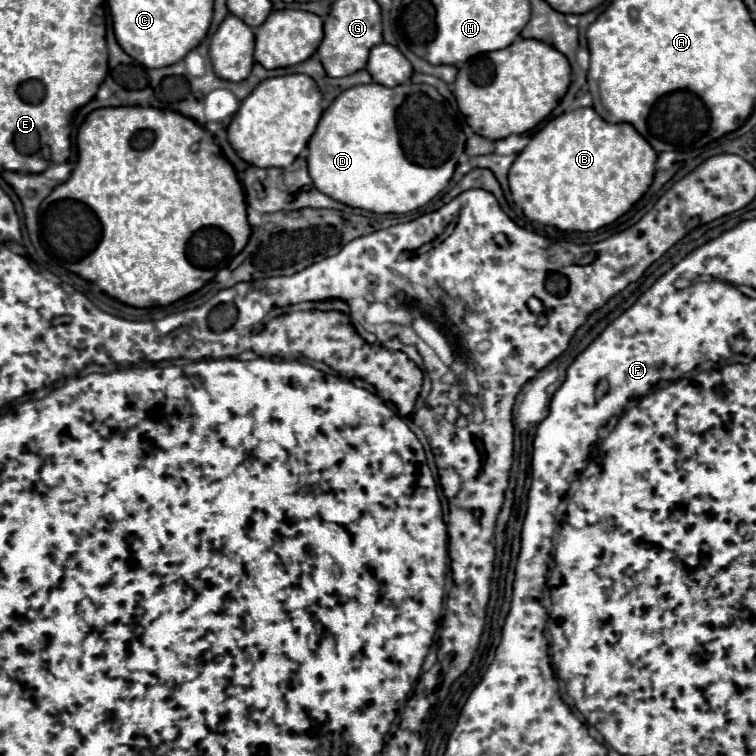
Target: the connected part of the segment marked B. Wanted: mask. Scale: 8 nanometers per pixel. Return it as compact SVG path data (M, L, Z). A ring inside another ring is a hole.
M576 108L548 120L516 156L510 168L510 192L530 220L570 232L592 232L628 212L652 184L654 172L656 152L632 124L610 124L594 108Z

